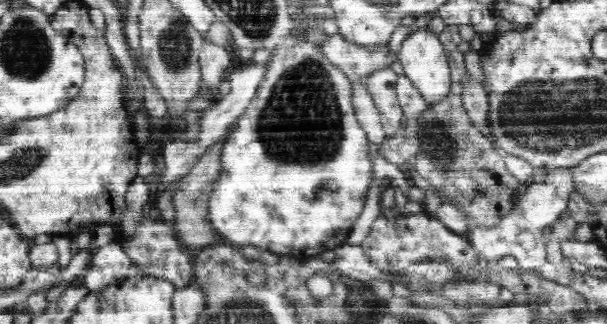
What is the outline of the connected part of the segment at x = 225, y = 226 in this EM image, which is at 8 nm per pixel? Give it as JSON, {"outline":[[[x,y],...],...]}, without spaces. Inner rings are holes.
{"outline":[[[293,35],[287,37],[280,44],[267,62],[266,75],[263,82],[255,92],[256,98],[250,102],[250,106],[238,118],[236,126],[228,134],[228,140],[224,142],[224,152],[219,158],[219,178],[215,181],[212,194],[209,196],[208,221],[222,240],[228,240],[232,244],[260,247],[272,254],[284,256],[316,256],[326,250],[335,249],[344,245],[349,237],[352,225],[365,205],[370,184],[374,180],[373,163],[368,152],[368,137],[366,131],[356,119],[356,111],[352,107],[352,81],[336,68],[326,57],[320,53],[320,46],[310,43],[305,37]]]}

